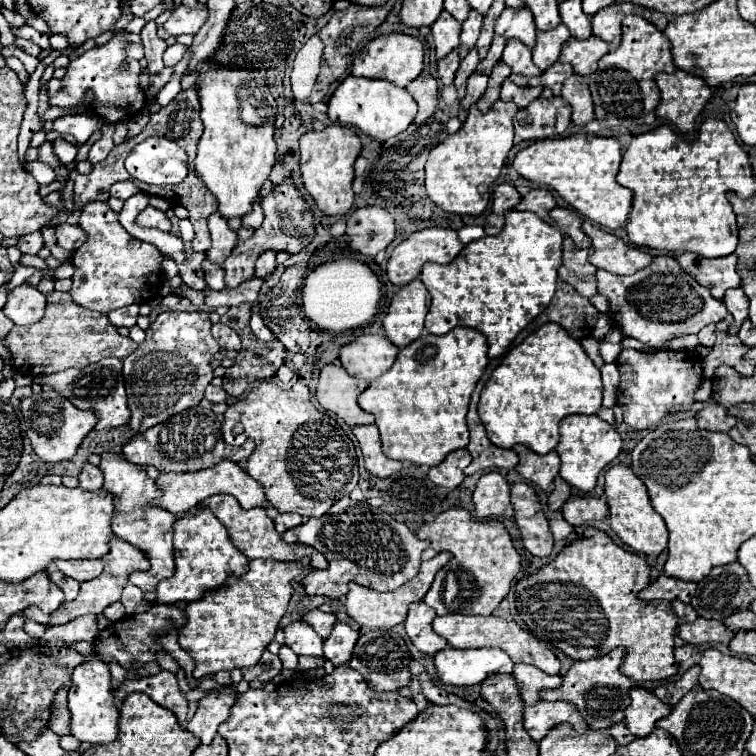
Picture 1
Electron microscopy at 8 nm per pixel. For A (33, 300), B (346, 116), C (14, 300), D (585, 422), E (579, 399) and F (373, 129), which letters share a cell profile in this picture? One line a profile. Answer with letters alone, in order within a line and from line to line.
A C
B F
D
E

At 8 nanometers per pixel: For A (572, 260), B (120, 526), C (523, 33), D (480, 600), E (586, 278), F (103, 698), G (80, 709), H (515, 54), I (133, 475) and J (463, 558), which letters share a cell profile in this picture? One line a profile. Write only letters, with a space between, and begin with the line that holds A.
A E
B I
C
D J
F G
H

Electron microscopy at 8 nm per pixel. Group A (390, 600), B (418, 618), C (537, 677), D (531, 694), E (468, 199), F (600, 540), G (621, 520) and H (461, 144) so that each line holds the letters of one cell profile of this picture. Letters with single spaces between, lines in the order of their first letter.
A
B
C D
E H
F
G

